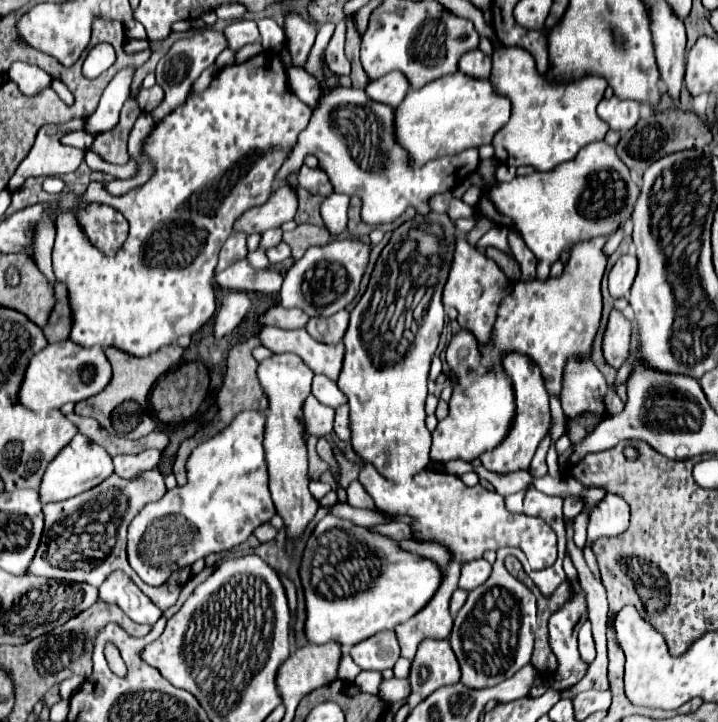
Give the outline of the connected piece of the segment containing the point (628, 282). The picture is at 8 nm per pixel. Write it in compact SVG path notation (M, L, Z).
M626 253L616 261L616 265L614 265L614 269L610 271L610 277L608 277L608 289L610 289L610 295L614 299L628 297L630 287L632 287L634 277L636 277L636 271L638 271L636 255Z

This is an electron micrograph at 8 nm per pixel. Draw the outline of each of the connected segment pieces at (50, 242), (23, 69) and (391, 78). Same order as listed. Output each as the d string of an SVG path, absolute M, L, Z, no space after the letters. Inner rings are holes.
M48 219L40 221L36 227L36 243L34 243L34 257L38 263L38 269L44 271L44 275L48 277L50 283L56 281L54 273L52 273L52 247L54 247L54 235L56 231L52 229L52 223Z
M16 61L10 65L8 79L18 83L18 87L24 95L36 95L42 89L50 87L50 83L52 83L52 77L44 69L24 63L24 61Z
M390 71L382 79L370 81L366 87L366 93L370 99L374 99L378 103L398 107L402 103L404 95L408 93L408 89L410 89L410 83L408 83L408 79L404 79L404 73Z

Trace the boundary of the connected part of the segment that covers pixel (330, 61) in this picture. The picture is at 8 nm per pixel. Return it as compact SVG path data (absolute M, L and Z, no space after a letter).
M340 21L326 47L326 65L332 73L348 76L351 72L351 64L344 57L344 35L346 35L346 27L344 27L344 21Z

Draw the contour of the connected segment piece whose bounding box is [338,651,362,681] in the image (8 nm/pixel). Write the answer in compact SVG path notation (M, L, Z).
M344 651L342 655L342 663L340 663L340 669L338 669L338 677L342 677L344 681L354 681L354 677L360 673L362 669L352 661L352 657Z

